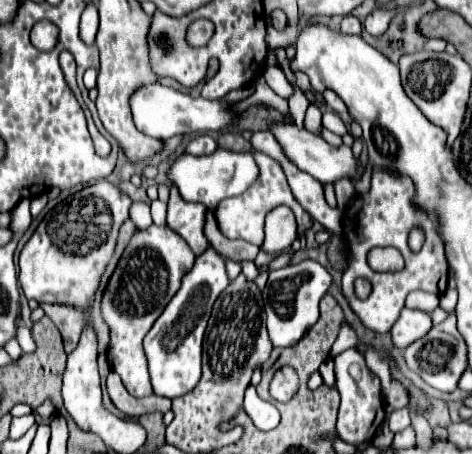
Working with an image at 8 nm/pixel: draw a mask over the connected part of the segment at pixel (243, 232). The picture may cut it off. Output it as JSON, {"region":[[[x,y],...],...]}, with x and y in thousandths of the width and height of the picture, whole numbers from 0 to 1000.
{"region":[[[538,335],[538,348],[542,348],[542,361],[551,370],[551,392],[542,396],[542,405],[534,405],[513,432],[500,432],[500,436],[483,436],[483,441],[470,441],[458,458],[458,485],[462,485],[462,502],[466,511],[479,520],[479,524],[513,524],[513,529],[525,529],[542,542],[555,542],[559,533],[559,476],[593,454],[593,449],[606,449],[619,458],[619,467],[627,471],[627,485],[631,485],[631,511],[640,515],[644,507],[657,502],[661,493],[661,476],[636,454],[636,445],[623,436],[619,419],[614,419],[614,405],[606,396],[606,383],[597,374],[597,361],[589,361],[581,348],[564,344],[564,339],[547,339]]]}

